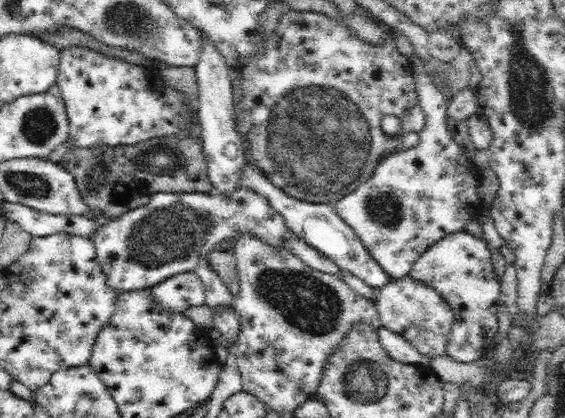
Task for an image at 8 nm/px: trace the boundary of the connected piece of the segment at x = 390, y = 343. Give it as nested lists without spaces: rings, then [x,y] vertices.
[[[383,325],[378,331],[379,342],[383,349],[387,351],[389,357],[403,364],[429,366],[430,358],[419,353],[417,349],[413,348],[411,342],[403,336],[386,329]]]

